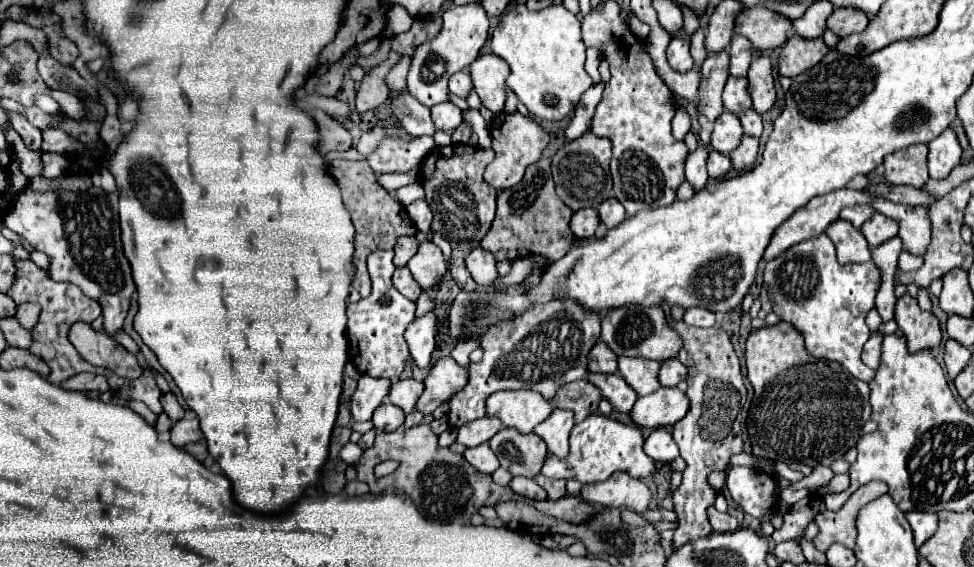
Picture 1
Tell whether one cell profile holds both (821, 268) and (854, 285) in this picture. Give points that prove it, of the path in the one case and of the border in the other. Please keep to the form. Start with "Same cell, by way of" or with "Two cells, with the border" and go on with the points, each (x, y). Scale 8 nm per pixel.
Same cell, by way of (836, 290)

